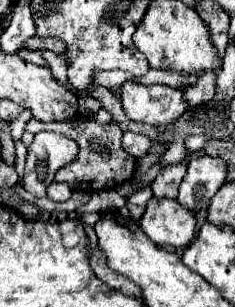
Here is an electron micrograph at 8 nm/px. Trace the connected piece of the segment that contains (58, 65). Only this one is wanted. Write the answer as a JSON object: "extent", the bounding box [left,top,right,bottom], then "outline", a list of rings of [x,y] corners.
{"extent":[41,50,75,91],"outline":[[[41,50],[42,56],[45,57],[45,61],[49,63],[49,69],[51,69],[51,73],[55,75],[55,79],[57,81],[61,81],[67,89],[71,89],[71,91],[75,91],[69,83],[67,83],[67,63],[65,63],[65,57],[63,55],[59,55],[59,53],[53,53],[53,51],[49,50]]]}

